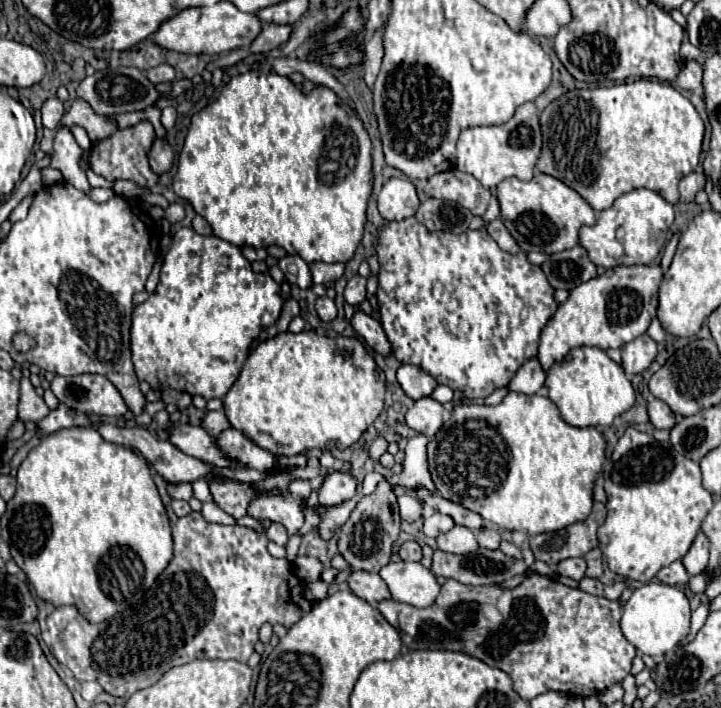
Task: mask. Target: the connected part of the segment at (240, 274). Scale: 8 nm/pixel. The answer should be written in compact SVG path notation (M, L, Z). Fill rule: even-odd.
M181 227L173 235L173 245L163 261L155 293L133 309L131 353L139 381L147 381L157 391L171 387L183 389L189 395L203 395L205 399L223 399L237 381L259 333L277 321L283 307L279 291L279 283L269 273L255 273L251 269L239 247L213 235L203 237L191 227Z

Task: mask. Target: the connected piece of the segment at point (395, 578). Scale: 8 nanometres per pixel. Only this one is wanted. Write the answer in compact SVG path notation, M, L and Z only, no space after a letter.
M391 561L389 565L381 567L379 575L387 583L393 601L413 607L429 607L441 589L435 575L421 563Z

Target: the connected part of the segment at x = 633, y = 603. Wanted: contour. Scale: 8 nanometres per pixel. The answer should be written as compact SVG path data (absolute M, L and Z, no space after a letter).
M645 583L637 587L631 595L631 599L623 605L623 617L621 617L621 631L625 639L643 655L655 657L663 655L675 645L679 645L687 633L689 633L689 619L691 619L691 609L689 609L689 599L679 591L677 587L665 585L665 583Z

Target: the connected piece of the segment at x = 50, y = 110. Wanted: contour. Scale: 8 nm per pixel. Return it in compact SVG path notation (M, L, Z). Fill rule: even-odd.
M57 97L47 99L47 101L43 103L43 107L41 107L43 127L47 127L47 129L57 129L59 123L61 123L63 113L65 113L65 107L63 107L63 103L61 103Z

